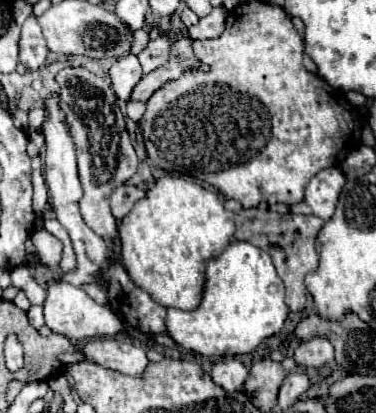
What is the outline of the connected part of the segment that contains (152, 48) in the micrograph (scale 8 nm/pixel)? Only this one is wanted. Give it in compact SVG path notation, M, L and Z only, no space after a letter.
M160 35L156 41L150 41L142 53L138 53L140 65L142 65L144 73L154 71L156 67L164 65L164 61L168 61L170 43L172 43L172 41L168 39L168 35Z

